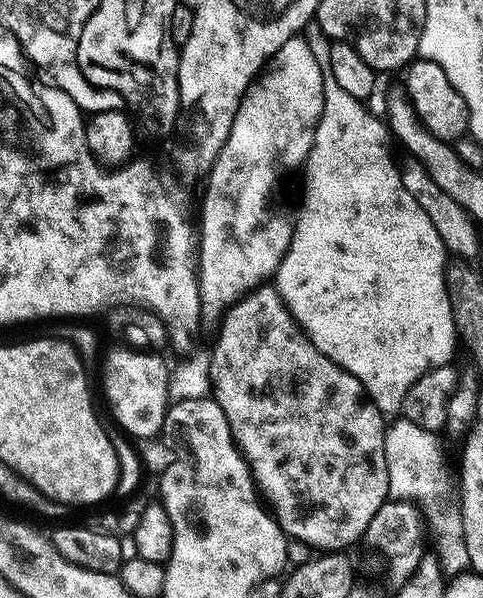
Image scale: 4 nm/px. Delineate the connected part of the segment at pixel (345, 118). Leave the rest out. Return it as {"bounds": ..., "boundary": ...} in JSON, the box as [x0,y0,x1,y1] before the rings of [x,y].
{"bounds":[274,22,458,417],"boundary":[[[316,22],[308,23],[302,32],[304,40],[310,48],[310,53],[318,63],[318,67],[323,71],[323,97],[324,108],[322,117],[318,121],[318,129],[314,133],[312,148],[308,154],[308,159],[302,168],[304,174],[304,204],[300,207],[300,216],[294,219],[292,229],[292,240],[288,246],[288,252],[284,254],[280,267],[274,276],[274,286],[282,297],[282,301],[287,305],[288,312],[296,318],[296,323],[308,334],[308,339],[326,357],[330,357],[342,369],[346,369],[354,377],[358,377],[360,384],[364,386],[364,392],[369,399],[374,401],[374,405],[385,417],[396,417],[403,412],[406,395],[410,387],[427,371],[436,367],[446,366],[453,362],[452,353],[458,347],[458,336],[456,334],[456,322],[450,309],[450,297],[448,296],[448,286],[446,285],[446,250],[442,237],[438,235],[438,230],[434,229],[434,224],[426,215],[422,206],[406,191],[402,183],[402,167],[396,164],[396,159],[392,156],[392,151],[388,148],[388,138],[390,132],[388,124],[383,118],[380,119],[372,111],[367,111],[365,104],[359,99],[350,97],[350,93],[343,92],[338,86],[338,81],[330,73],[330,49],[331,40],[322,33],[322,29]]]}

